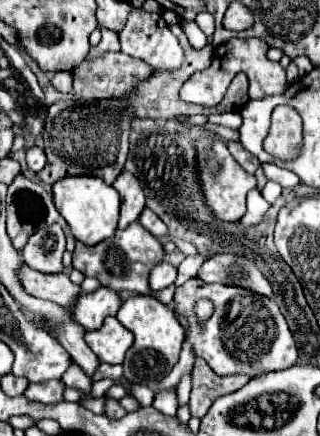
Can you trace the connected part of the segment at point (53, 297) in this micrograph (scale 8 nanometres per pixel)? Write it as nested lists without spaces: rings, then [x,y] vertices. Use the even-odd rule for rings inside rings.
[[[22,265],[18,279],[28,295],[46,299],[46,301],[54,301],[62,307],[66,307],[80,295],[80,287],[74,285],[66,273],[50,273],[48,275],[48,273],[30,269],[28,265]]]

